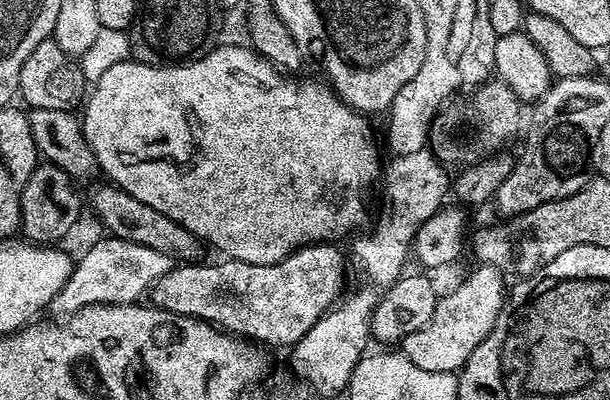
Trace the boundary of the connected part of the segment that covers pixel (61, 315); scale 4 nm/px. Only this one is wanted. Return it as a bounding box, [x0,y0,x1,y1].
[49,235,173,319]

